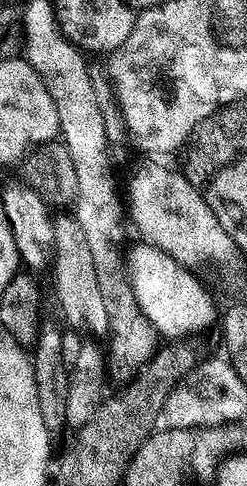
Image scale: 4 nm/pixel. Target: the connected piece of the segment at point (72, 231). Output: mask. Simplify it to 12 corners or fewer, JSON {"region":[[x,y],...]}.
{"region":[[53,225],[55,297],[68,326],[107,323],[85,231]]}

